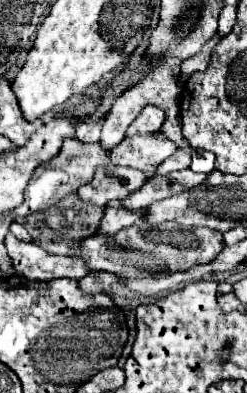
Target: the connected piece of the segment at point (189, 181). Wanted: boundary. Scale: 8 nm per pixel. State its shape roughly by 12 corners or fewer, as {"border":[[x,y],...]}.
{"border":[[192,171],[154,175],[124,207],[172,197],[200,183]]}

